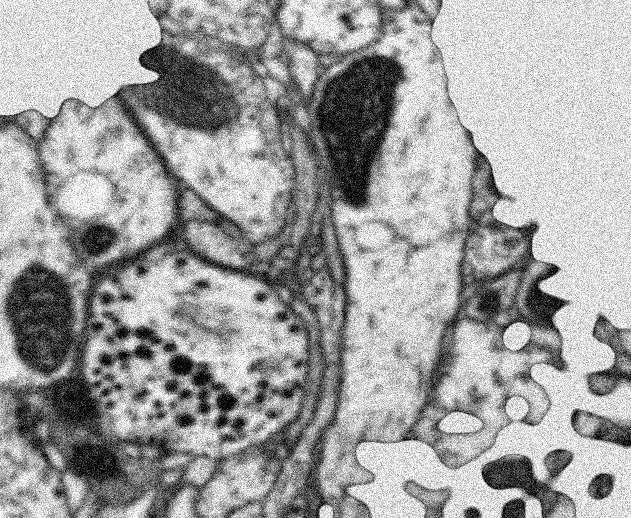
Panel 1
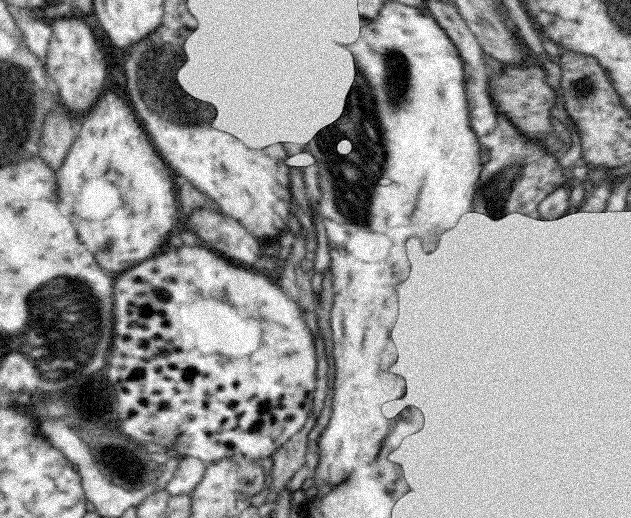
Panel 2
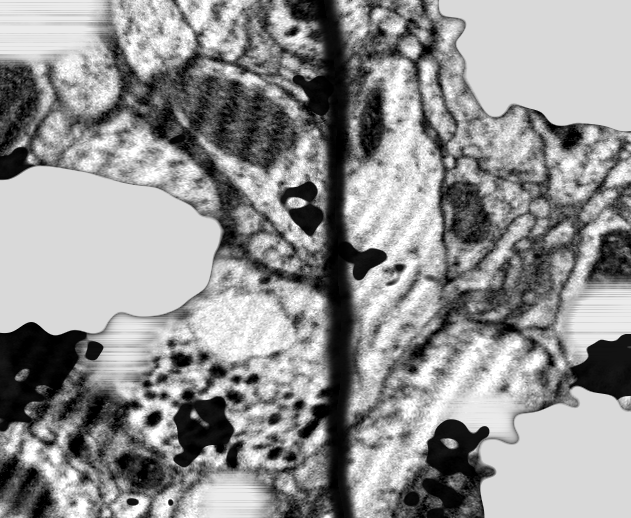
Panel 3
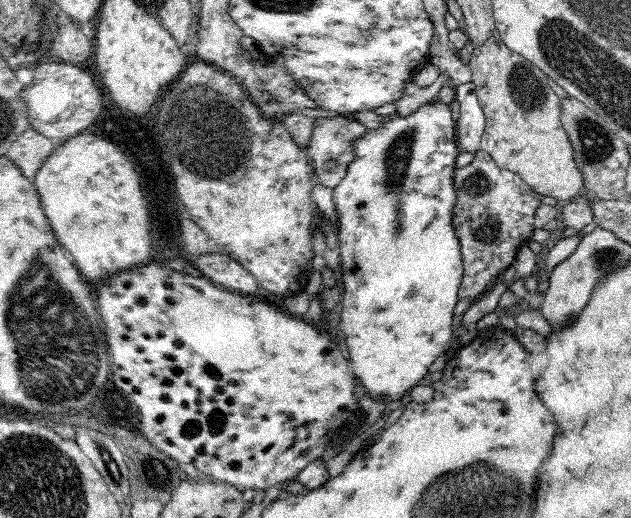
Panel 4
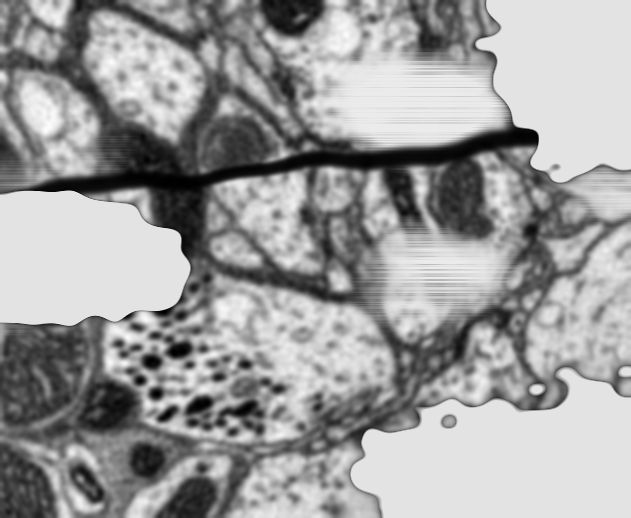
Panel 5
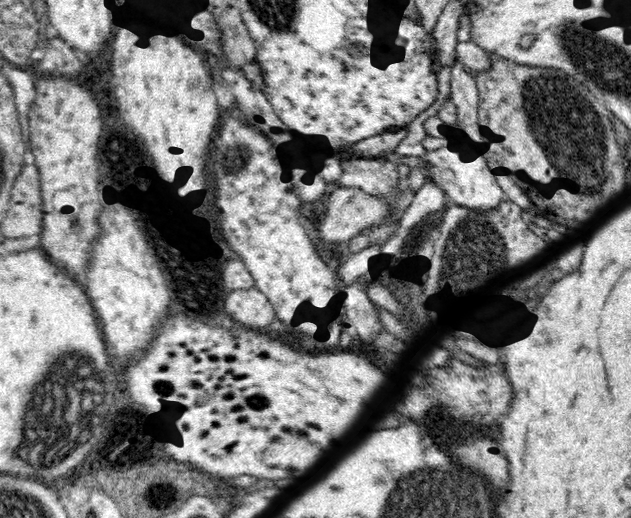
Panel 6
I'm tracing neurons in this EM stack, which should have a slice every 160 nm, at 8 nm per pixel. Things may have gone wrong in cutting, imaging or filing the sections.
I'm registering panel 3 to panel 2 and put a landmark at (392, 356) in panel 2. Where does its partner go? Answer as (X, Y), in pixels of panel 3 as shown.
(370, 355)

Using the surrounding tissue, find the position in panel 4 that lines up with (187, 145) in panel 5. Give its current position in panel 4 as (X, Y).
(170, 138)

